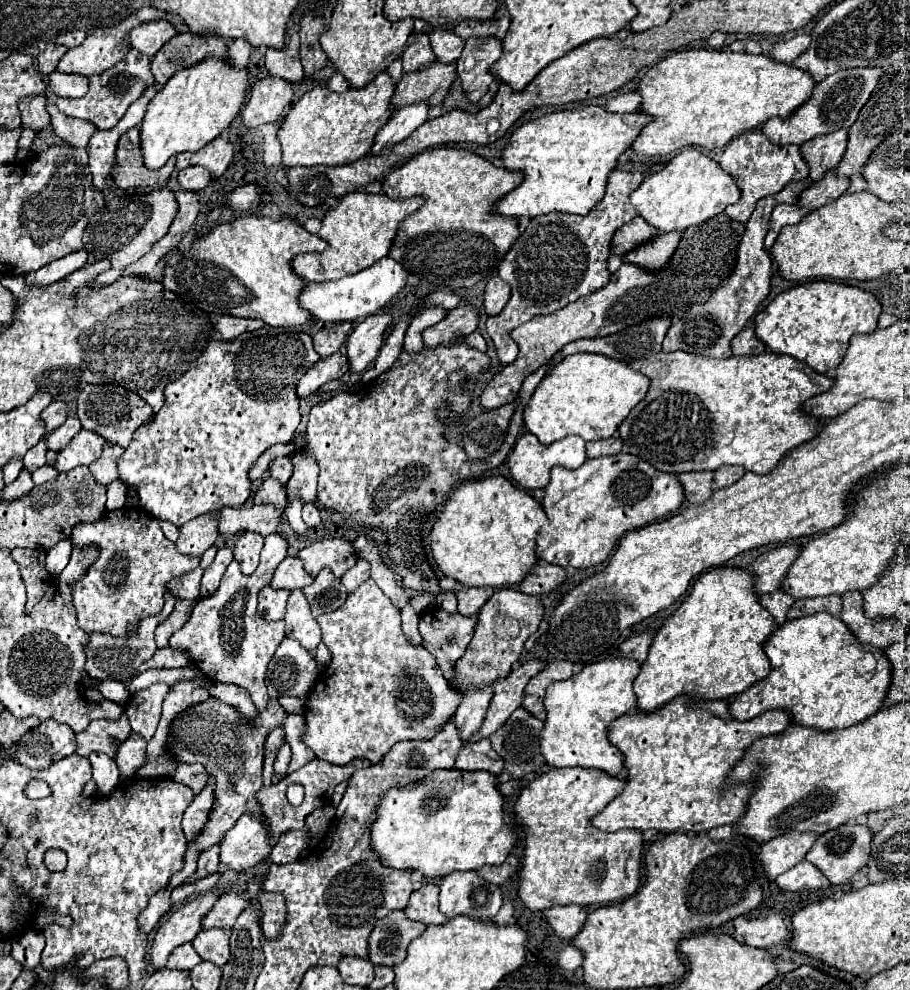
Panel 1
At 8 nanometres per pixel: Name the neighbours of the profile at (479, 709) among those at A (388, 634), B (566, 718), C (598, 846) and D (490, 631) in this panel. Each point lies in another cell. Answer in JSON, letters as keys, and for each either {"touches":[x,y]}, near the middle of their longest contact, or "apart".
{"A":{"touches":[459,704]},"B":"apart","C":"apart","D":{"touches":[476,687]}}

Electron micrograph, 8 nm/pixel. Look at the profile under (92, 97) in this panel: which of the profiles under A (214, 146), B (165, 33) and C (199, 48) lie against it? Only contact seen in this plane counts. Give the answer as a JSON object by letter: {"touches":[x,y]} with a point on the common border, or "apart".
{"A":"apart","B":{"touches":[141,52]},"C":{"touches":[151,71]}}

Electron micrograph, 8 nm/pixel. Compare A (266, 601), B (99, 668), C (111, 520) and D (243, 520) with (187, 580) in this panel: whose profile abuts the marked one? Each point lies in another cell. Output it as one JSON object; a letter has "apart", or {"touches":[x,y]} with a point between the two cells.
{"A":"apart","B":{"touches":[172,594]},"C":{"touches":[179,575]},"D":"apart"}

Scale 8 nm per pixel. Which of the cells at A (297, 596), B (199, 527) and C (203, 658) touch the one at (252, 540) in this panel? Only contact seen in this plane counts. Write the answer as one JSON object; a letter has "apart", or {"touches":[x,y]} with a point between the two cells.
{"A":"apart","B":"apart","C":{"touches":[257,565]}}

